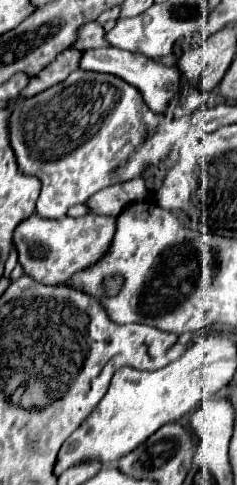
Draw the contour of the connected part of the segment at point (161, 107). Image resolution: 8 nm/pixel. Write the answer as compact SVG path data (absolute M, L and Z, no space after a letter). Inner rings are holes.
M99 47L99 49L85 49L81 53L81 59L79 59L79 69L85 69L85 71L97 71L97 73L111 73L111 75L117 75L121 77L123 81L131 83L133 87L137 87L145 99L145 103L155 111L155 113L191 113L191 111L197 111L203 103L203 95L201 91L197 89L187 89L185 91L185 97L181 97L181 103L173 107L173 97L179 93L181 89L181 75L179 75L179 69L177 67L165 67L165 65L159 65L143 55L135 55L135 53L129 53L129 51L123 51L123 49L117 49L117 47Z

